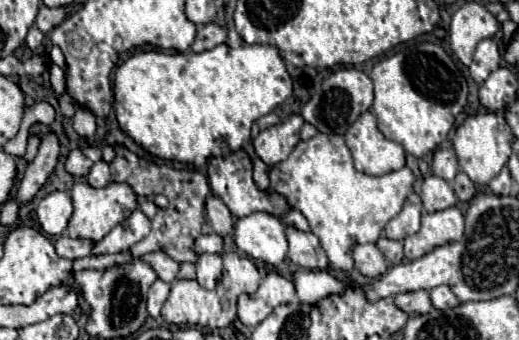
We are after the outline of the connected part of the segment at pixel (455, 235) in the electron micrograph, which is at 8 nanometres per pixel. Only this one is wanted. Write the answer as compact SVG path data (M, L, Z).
M449 207L435 213L421 215L421 229L415 235L403 239L403 253L407 259L419 259L431 249L459 241L463 237L463 213L457 207Z

